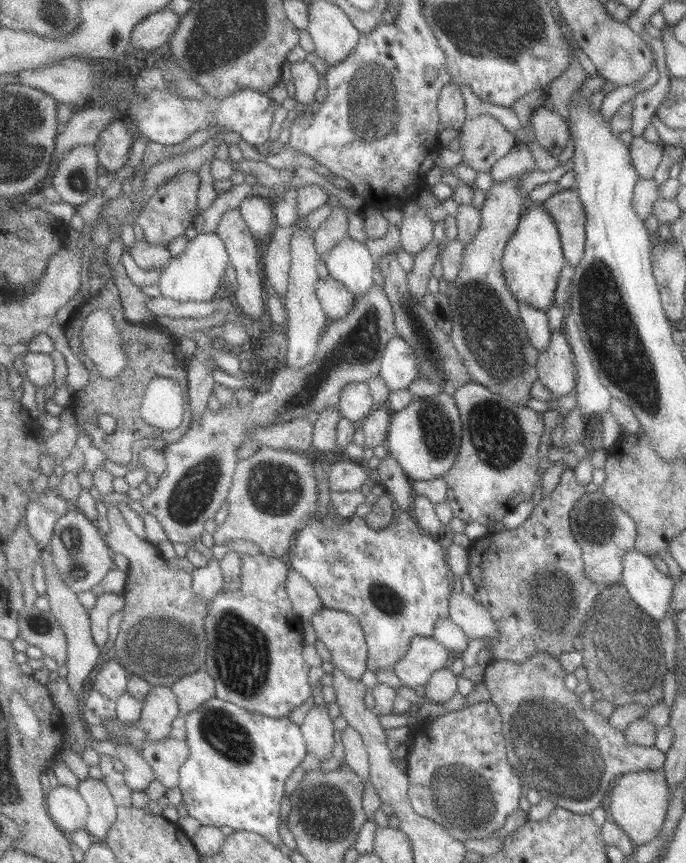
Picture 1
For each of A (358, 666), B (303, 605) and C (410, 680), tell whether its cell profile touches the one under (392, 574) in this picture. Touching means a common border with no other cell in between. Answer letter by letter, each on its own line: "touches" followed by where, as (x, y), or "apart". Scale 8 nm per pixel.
A: touches (360, 625)
B: touches (310, 583)
C: touches (409, 646)

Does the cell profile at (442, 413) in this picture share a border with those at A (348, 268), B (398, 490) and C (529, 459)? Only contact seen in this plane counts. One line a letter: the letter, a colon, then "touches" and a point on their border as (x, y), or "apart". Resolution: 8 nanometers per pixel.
A: apart
B: touches (400, 466)
C: touches (461, 436)

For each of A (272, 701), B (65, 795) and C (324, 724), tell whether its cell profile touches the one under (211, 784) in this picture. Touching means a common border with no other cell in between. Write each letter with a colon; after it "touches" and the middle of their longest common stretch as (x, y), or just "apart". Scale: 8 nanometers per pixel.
A: touches (249, 711)
B: apart
C: touches (305, 739)

